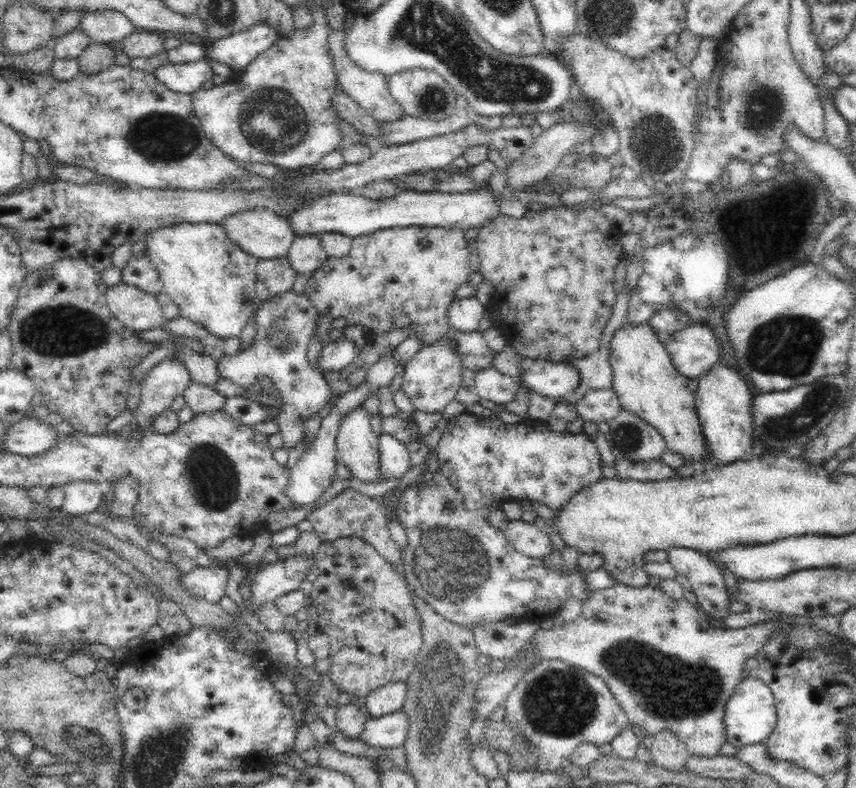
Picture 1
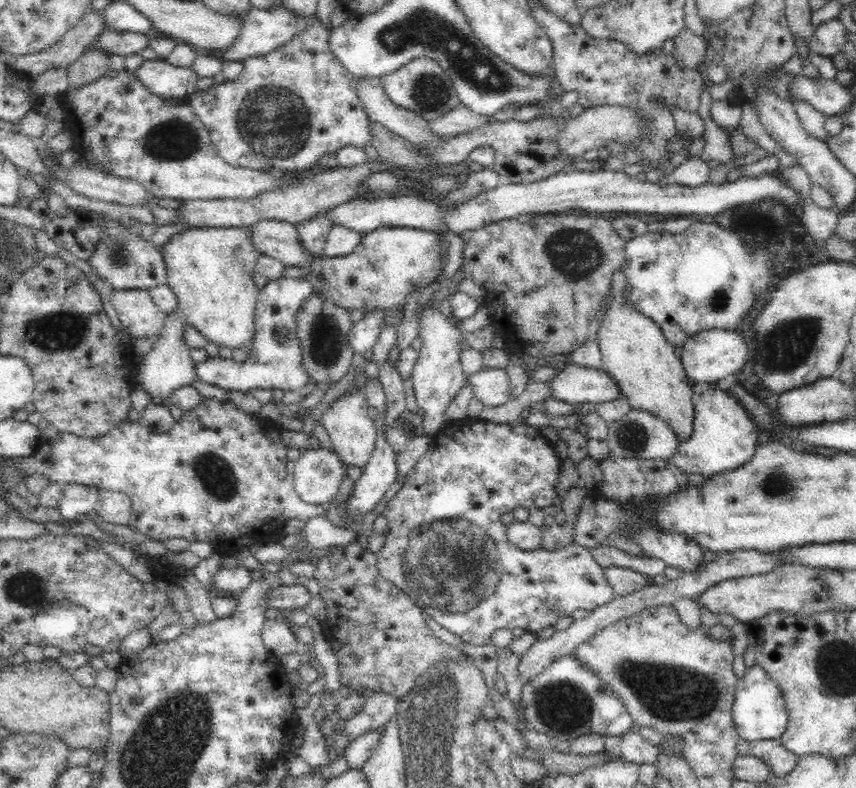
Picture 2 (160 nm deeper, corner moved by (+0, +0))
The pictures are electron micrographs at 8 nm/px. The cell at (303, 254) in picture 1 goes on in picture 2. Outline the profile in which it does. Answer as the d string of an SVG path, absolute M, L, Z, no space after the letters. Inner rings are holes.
M330 211L314 216L297 225L297 232L302 241L302 247L308 249L314 257L323 257L325 240L334 226Z

